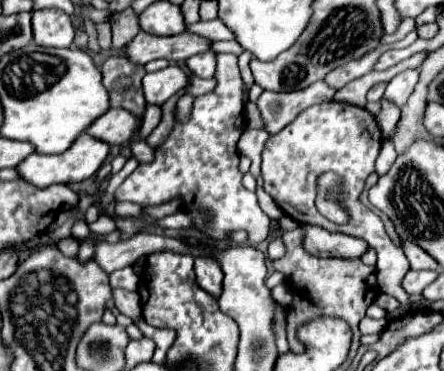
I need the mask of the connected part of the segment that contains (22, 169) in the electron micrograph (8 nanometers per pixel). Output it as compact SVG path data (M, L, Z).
M81 133L81 137L77 137L77 141L73 143L73 147L69 147L65 153L61 153L61 155L33 153L17 167L17 171L21 173L21 179L25 179L37 187L47 187L51 183L79 183L79 181L93 177L109 153L111 153L109 143L103 143L97 137Z

